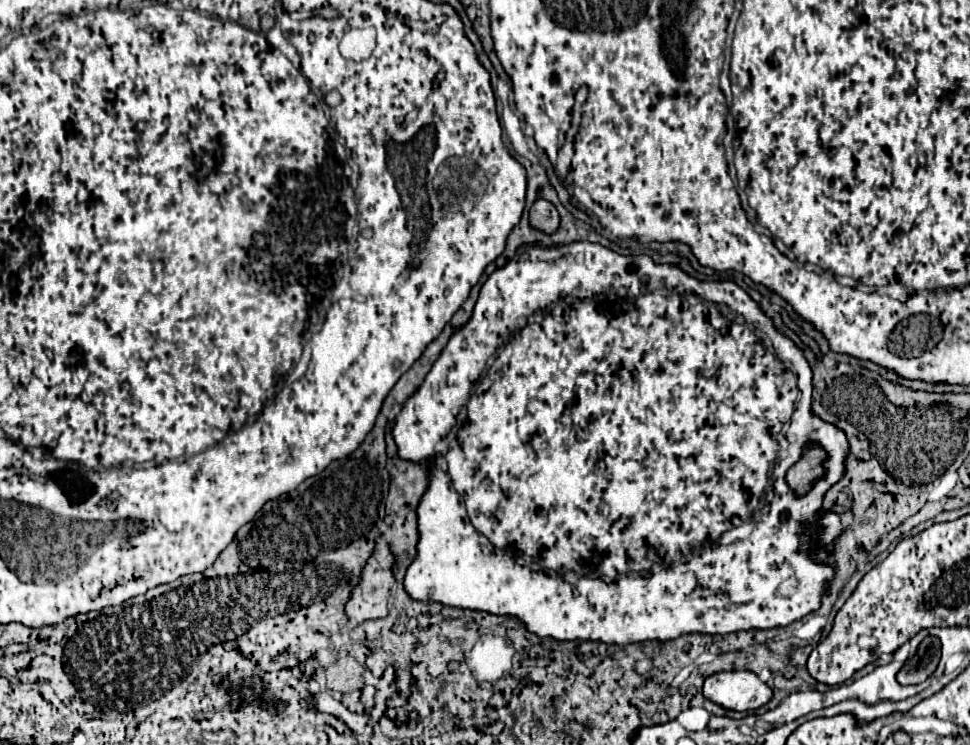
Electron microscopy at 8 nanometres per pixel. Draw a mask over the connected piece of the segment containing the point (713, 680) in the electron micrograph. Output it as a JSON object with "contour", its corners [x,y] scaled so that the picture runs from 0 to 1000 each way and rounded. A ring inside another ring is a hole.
{"contour":[[[772,899],[741,902],[727,910],[725,934],[752,953],[778,953],[795,940],[795,923]]]}

